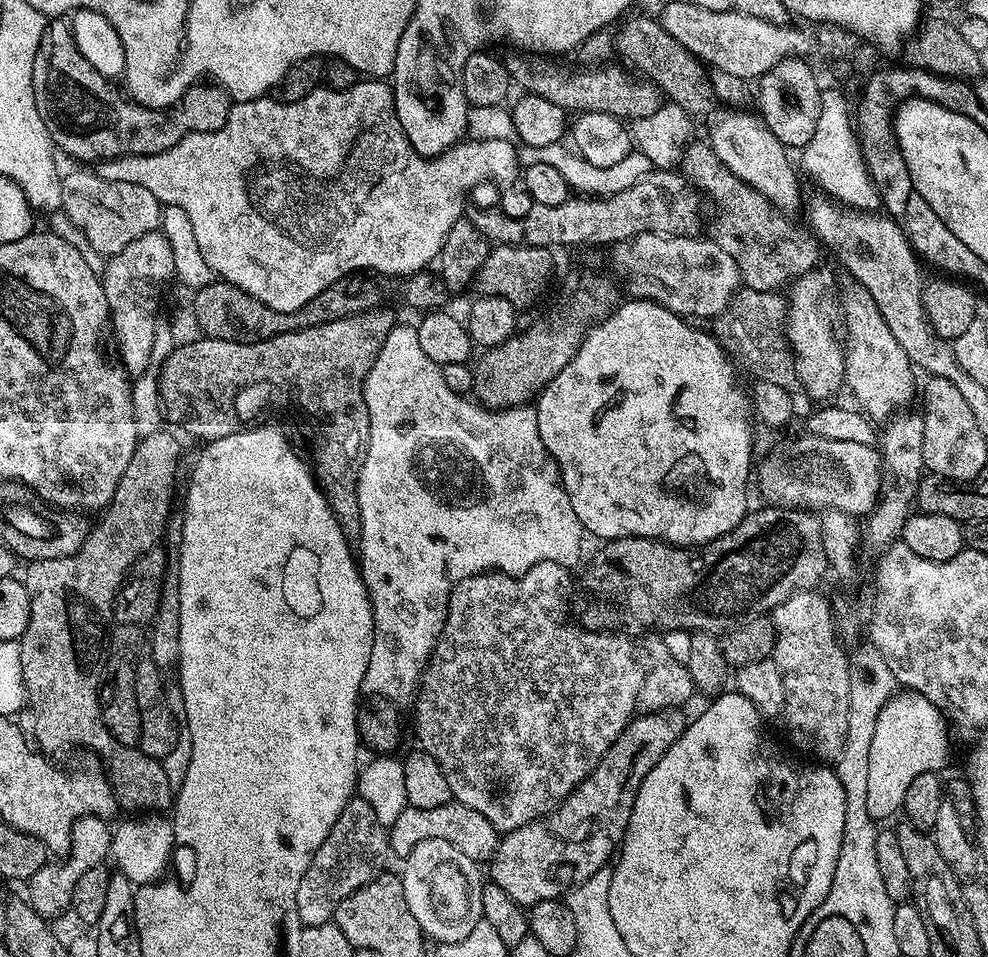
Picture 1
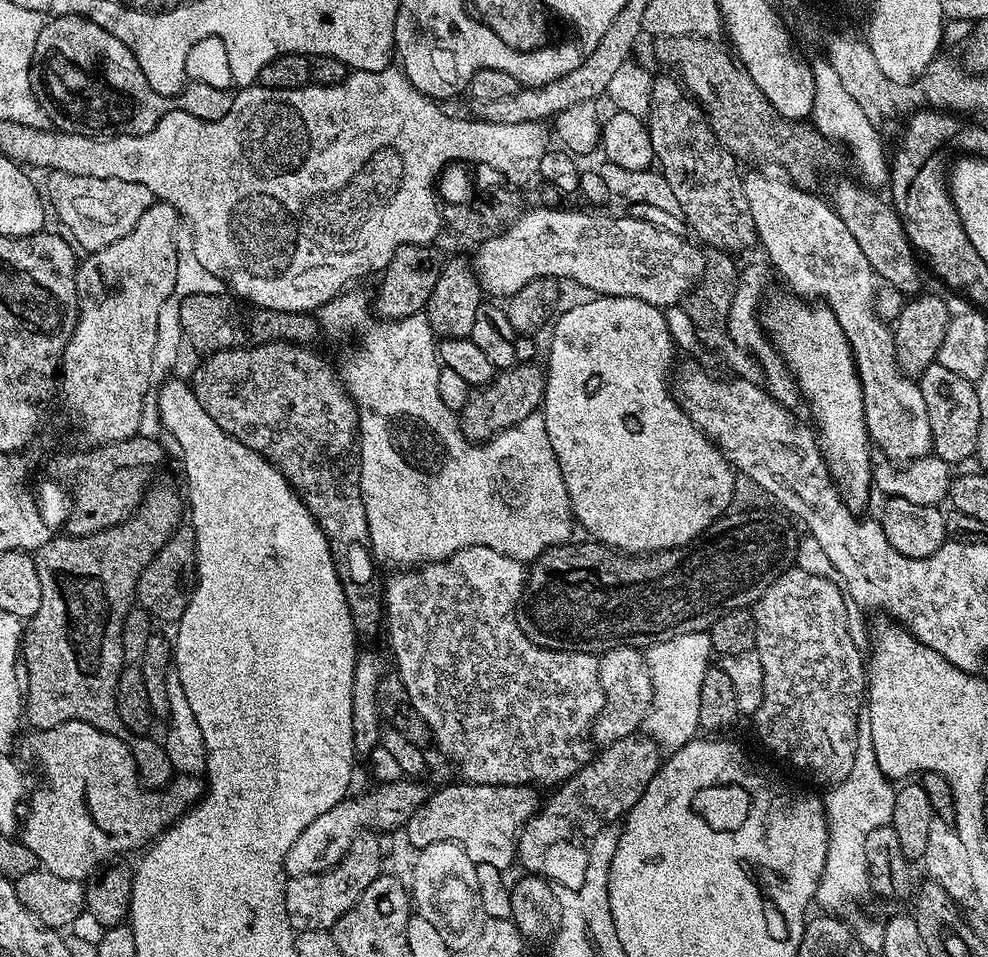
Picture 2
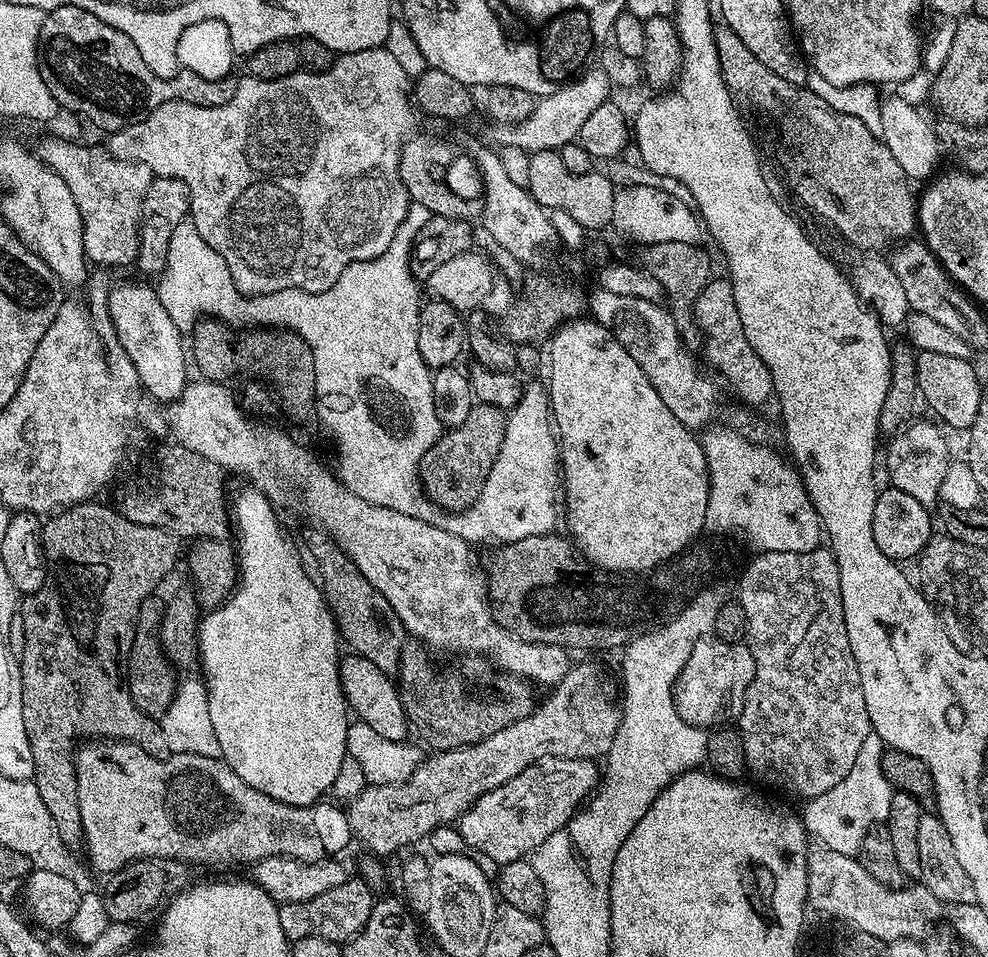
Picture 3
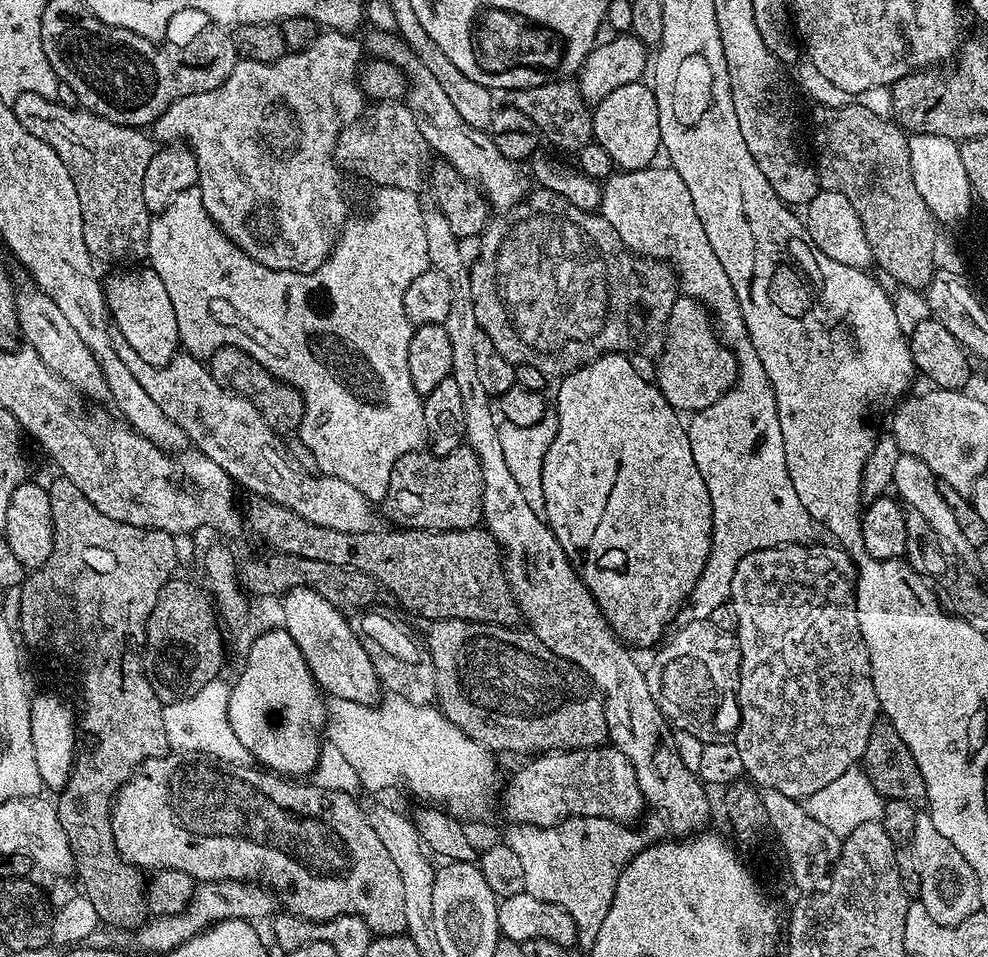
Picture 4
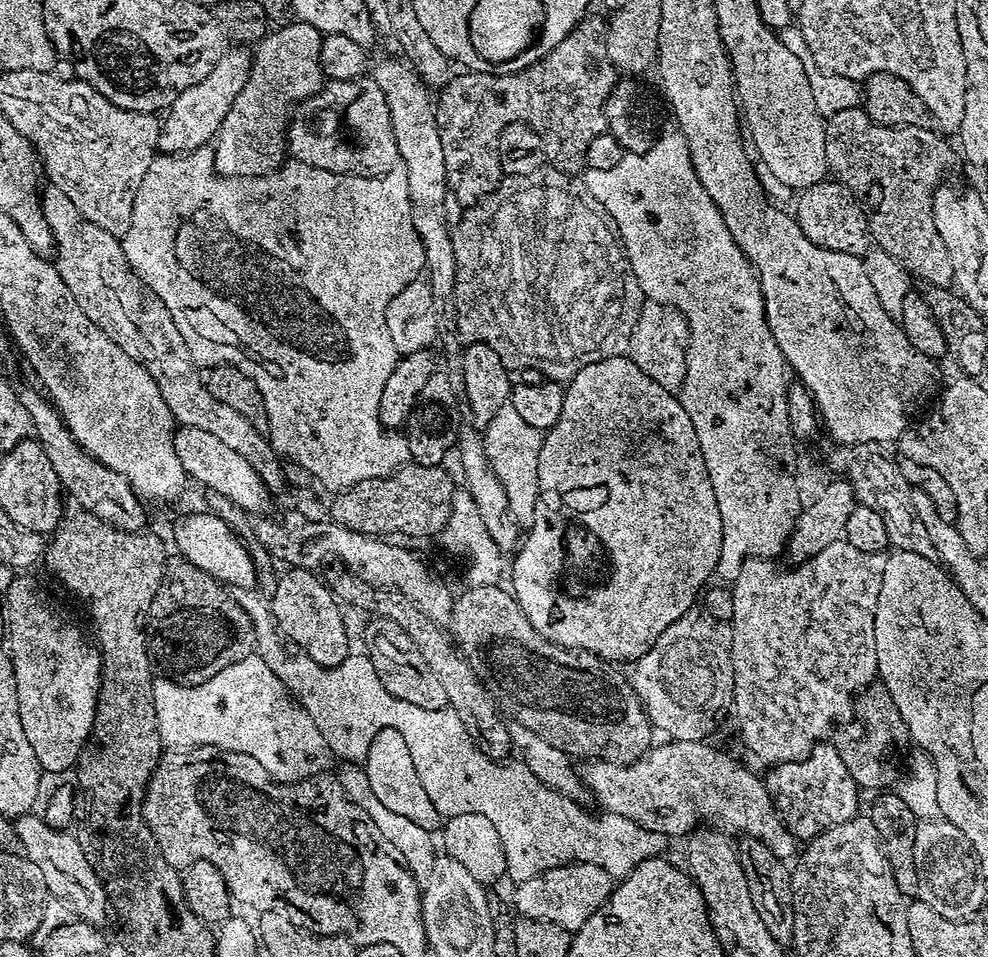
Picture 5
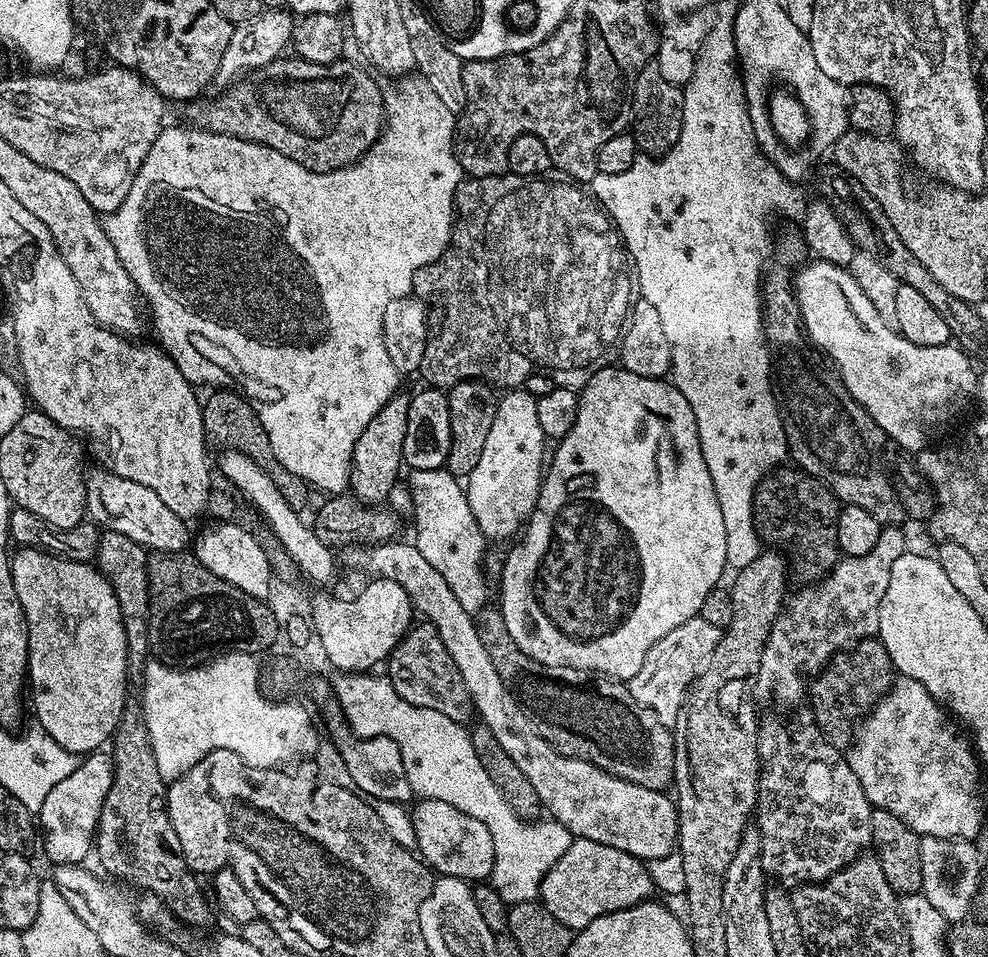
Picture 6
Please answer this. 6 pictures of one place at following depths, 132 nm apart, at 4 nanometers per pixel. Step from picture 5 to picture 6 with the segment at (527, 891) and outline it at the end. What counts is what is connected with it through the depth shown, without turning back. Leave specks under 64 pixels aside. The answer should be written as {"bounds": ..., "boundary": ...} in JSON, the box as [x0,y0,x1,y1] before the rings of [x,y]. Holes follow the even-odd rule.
{"bounds":[538,838,653,930],"boundary":[[[576,838],[566,854],[554,862],[552,869],[541,880],[538,900],[546,910],[550,910],[550,914],[554,914],[554,918],[558,918],[558,922],[579,930],[594,922],[594,918],[602,918],[602,914],[643,904],[653,895],[652,892],[652,873],[645,861],[622,850],[614,850],[614,846],[606,846],[602,842]]]}

